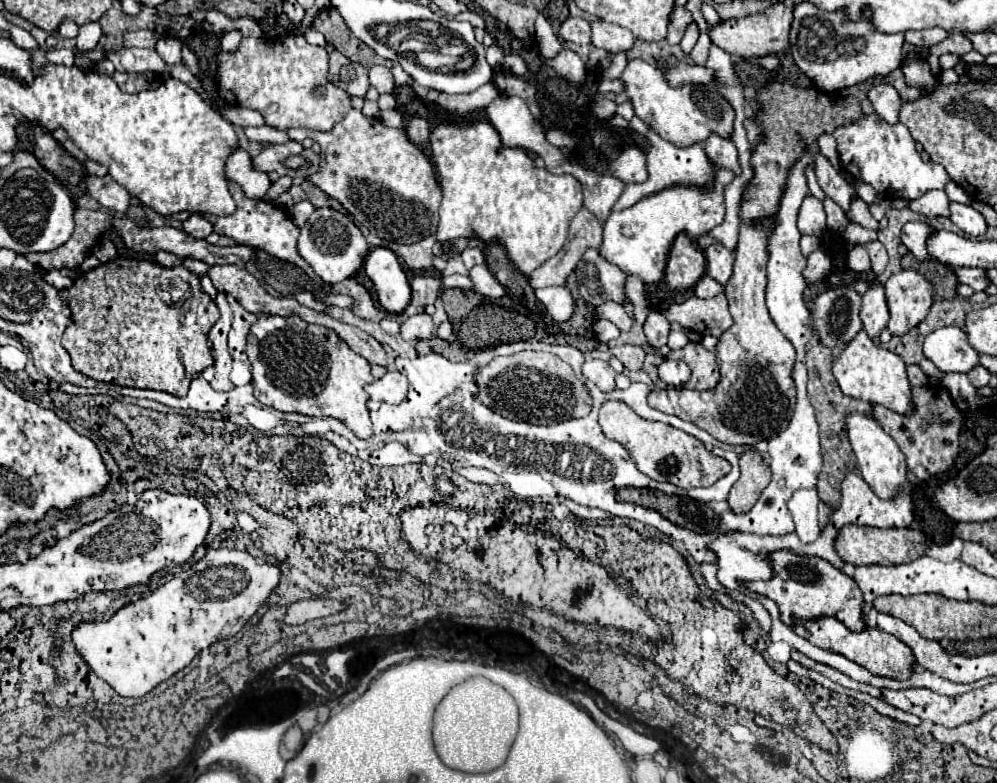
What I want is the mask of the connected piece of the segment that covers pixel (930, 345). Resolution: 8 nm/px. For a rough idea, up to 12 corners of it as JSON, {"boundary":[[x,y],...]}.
{"boundary":[[957,328],[925,338],[923,354],[941,372],[969,372],[979,352]]}

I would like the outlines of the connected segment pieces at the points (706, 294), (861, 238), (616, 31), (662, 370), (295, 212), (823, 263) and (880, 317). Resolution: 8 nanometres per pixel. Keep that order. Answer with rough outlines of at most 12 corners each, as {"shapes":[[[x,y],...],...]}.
{"shapes":[[[703,276],[695,284],[699,298],[713,298],[725,290],[711,276]],[[850,222],[843,237],[849,244],[877,240],[877,232]],[[601,20],[593,24],[593,46],[613,54],[635,46],[635,36]],[[665,358],[659,378],[667,386],[683,386],[689,380],[685,362]],[[309,200],[291,208],[291,220],[301,228],[315,210]],[[819,248],[807,258],[807,282],[823,280],[831,272],[831,256]],[[877,280],[863,294],[861,320],[877,342],[887,328],[885,290]]]}

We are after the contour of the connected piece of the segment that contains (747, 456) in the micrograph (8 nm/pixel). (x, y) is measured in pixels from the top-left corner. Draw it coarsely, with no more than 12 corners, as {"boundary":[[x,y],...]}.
{"boundary":[[755,450],[741,460],[741,480],[729,494],[733,512],[749,512],[771,482]]}

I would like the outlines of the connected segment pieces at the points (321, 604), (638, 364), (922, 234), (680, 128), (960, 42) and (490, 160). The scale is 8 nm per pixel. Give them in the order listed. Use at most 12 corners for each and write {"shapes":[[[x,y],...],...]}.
{"shapes":[[[331,598],[301,600],[287,608],[289,626],[337,614],[345,604]],[[633,344],[609,348],[629,370],[643,368],[643,348]],[[907,222],[901,242],[917,260],[929,260],[927,238],[937,230],[927,222]],[[631,60],[621,80],[635,114],[685,148],[731,138],[735,112],[715,88],[671,88]],[[951,32],[931,48],[927,62],[939,74],[939,56],[951,52],[963,56],[973,50],[967,36]],[[489,122],[437,126],[439,242],[497,240],[525,276],[583,208]]]}

